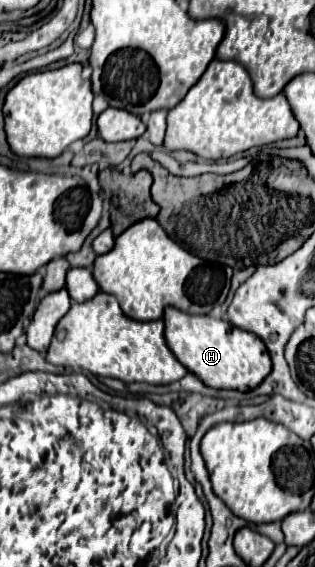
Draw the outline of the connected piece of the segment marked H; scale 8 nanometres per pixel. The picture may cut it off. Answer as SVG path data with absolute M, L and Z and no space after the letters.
M166 307L162 321L168 349L190 373L194 373L208 387L252 391L272 369L272 361L262 339L248 331L240 331L226 319L188 315L176 307Z

